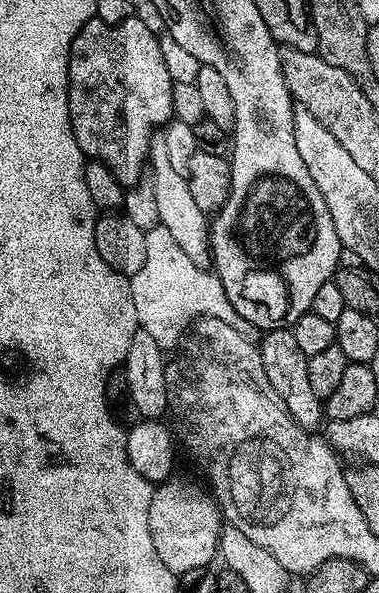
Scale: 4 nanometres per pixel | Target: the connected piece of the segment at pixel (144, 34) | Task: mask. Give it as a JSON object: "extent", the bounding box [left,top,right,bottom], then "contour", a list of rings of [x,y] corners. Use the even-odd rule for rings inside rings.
{"extent":[68,17,175,188],"contour":[[[97,17],[89,19],[72,41],[68,61],[68,113],[70,128],[87,160],[102,163],[116,177],[123,188],[137,185],[148,163],[154,130],[165,128],[174,119],[172,89],[175,82],[164,65],[160,53],[159,36],[133,17],[119,23],[105,23]]]}

